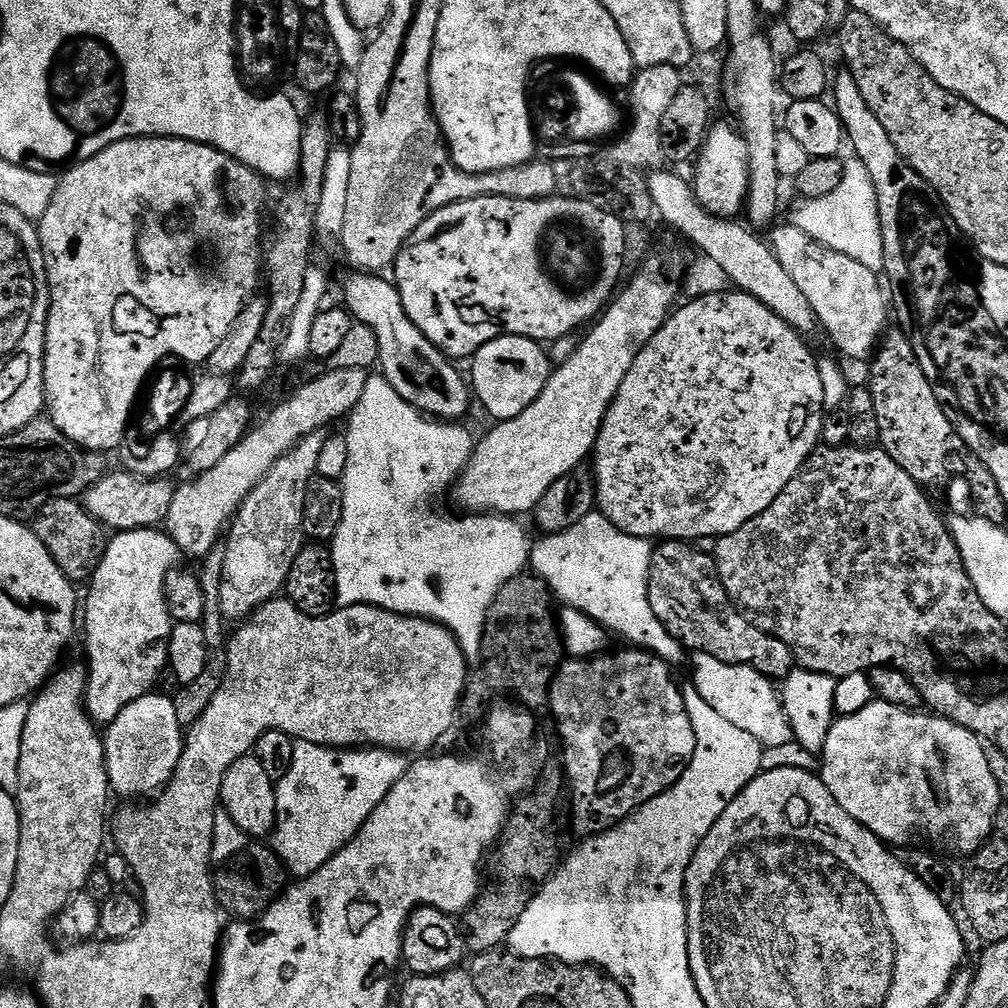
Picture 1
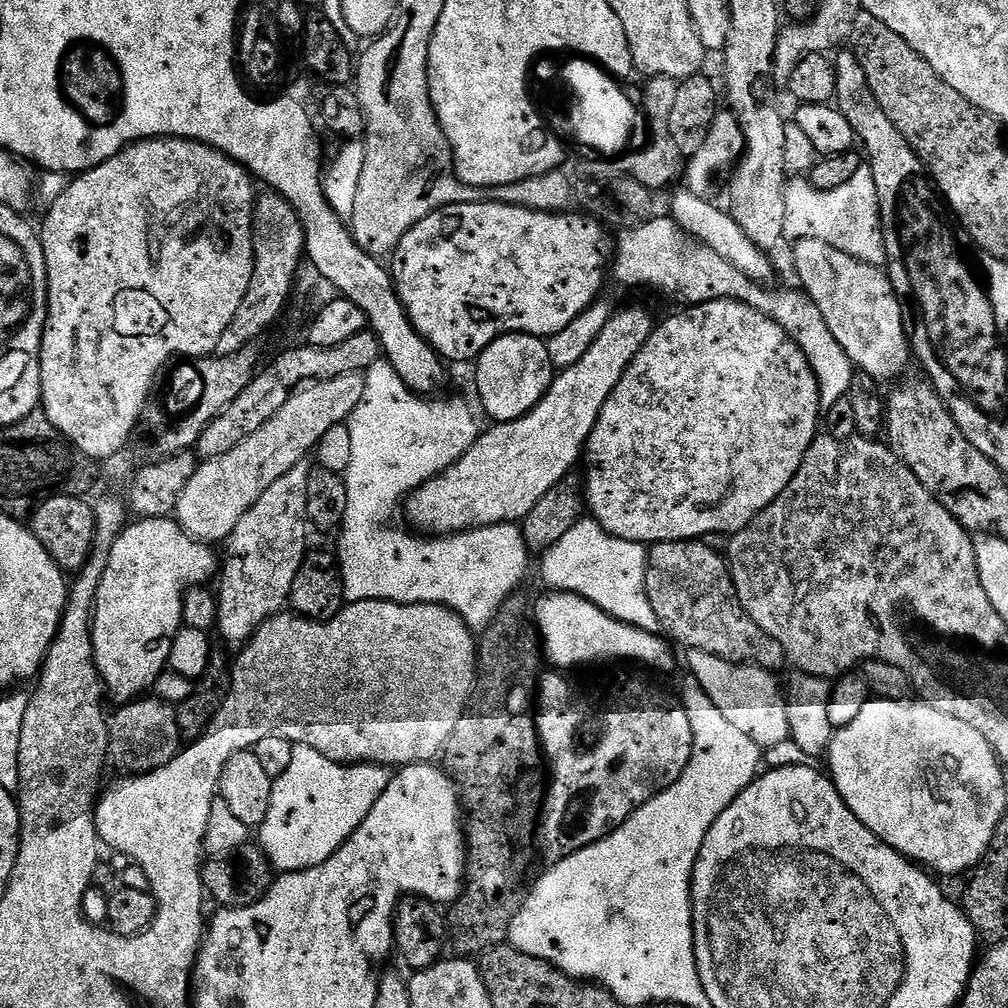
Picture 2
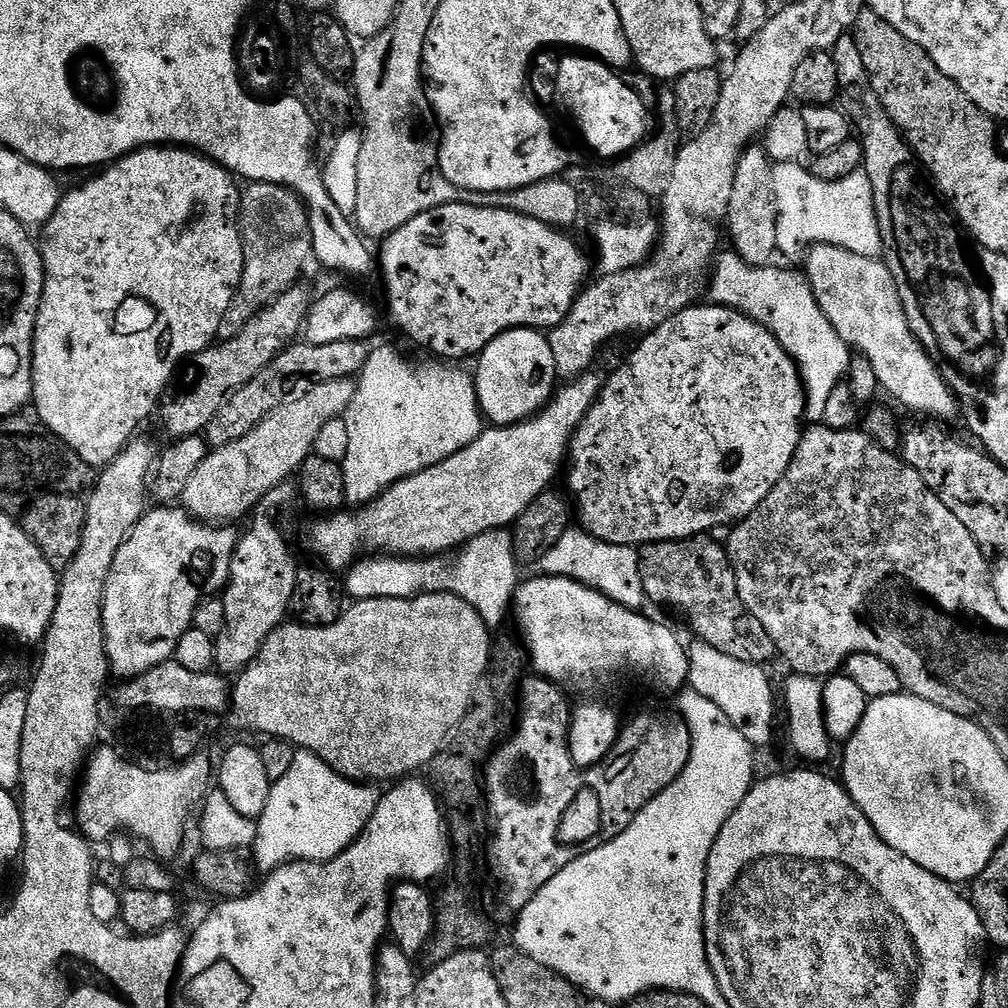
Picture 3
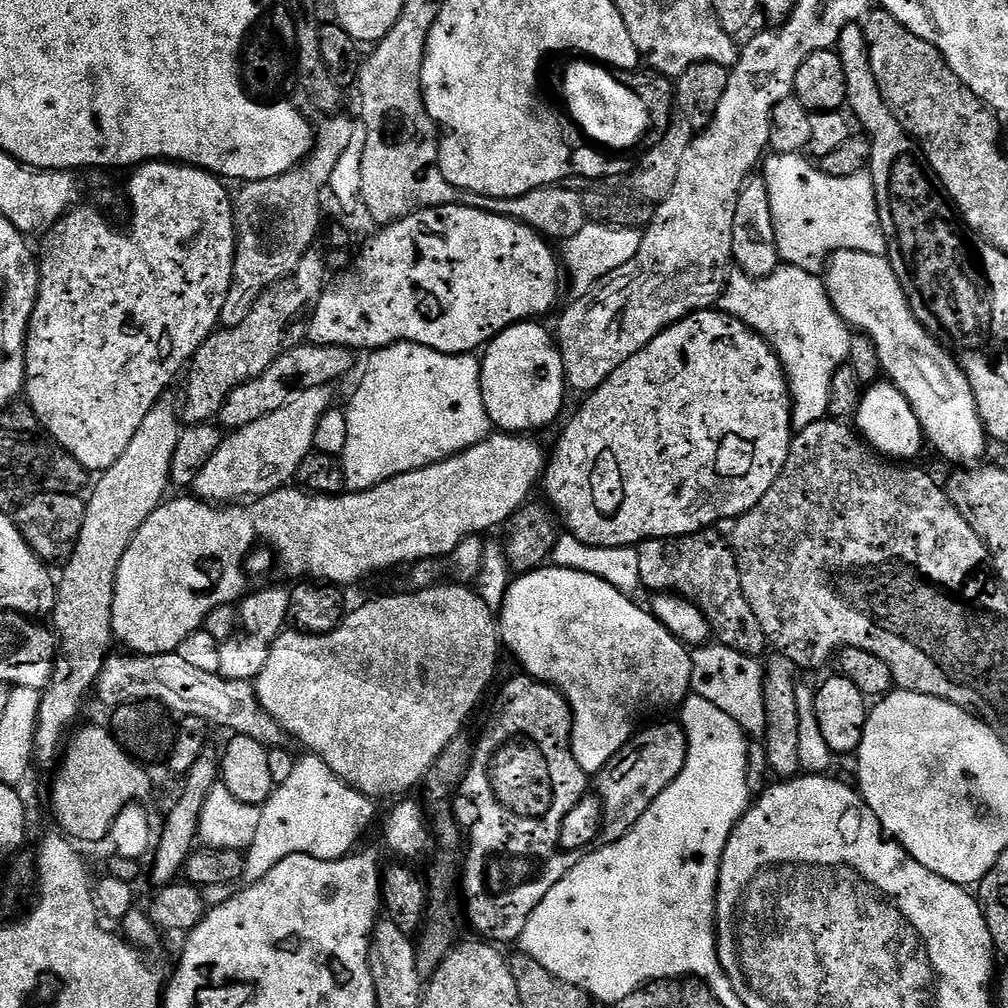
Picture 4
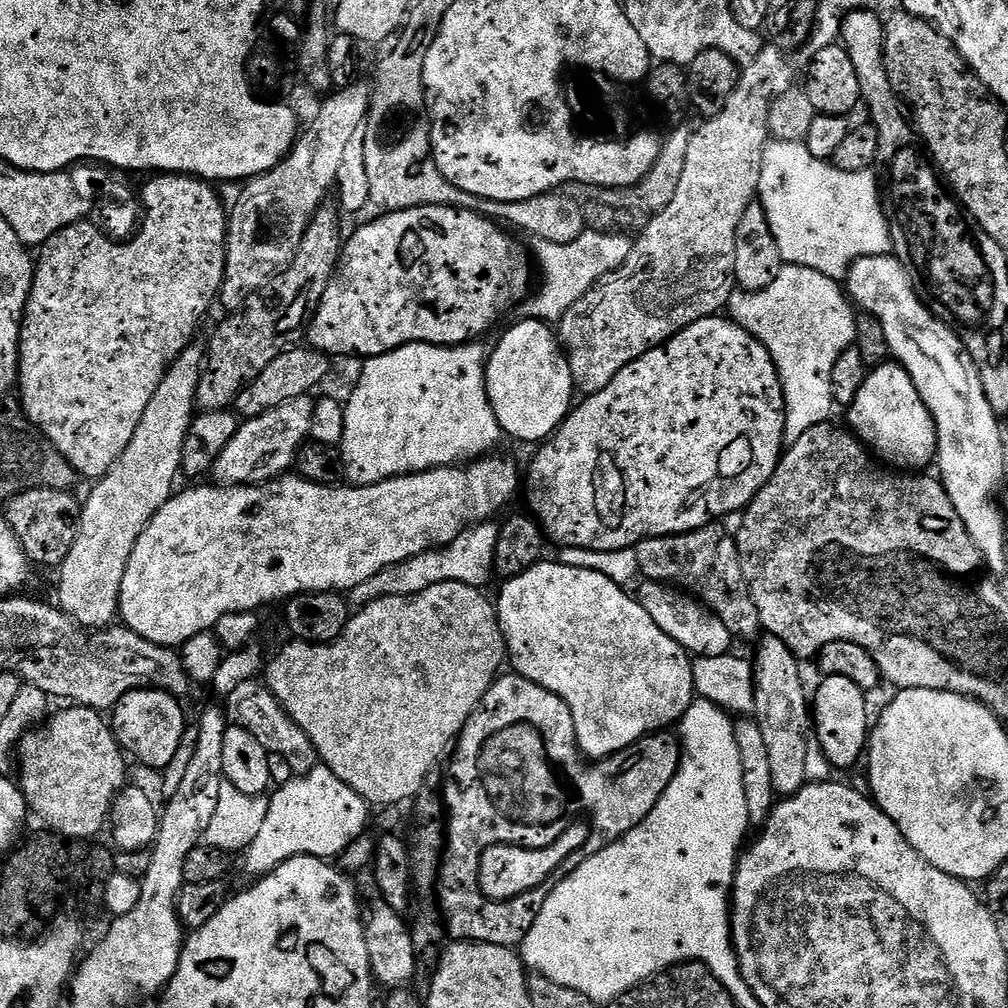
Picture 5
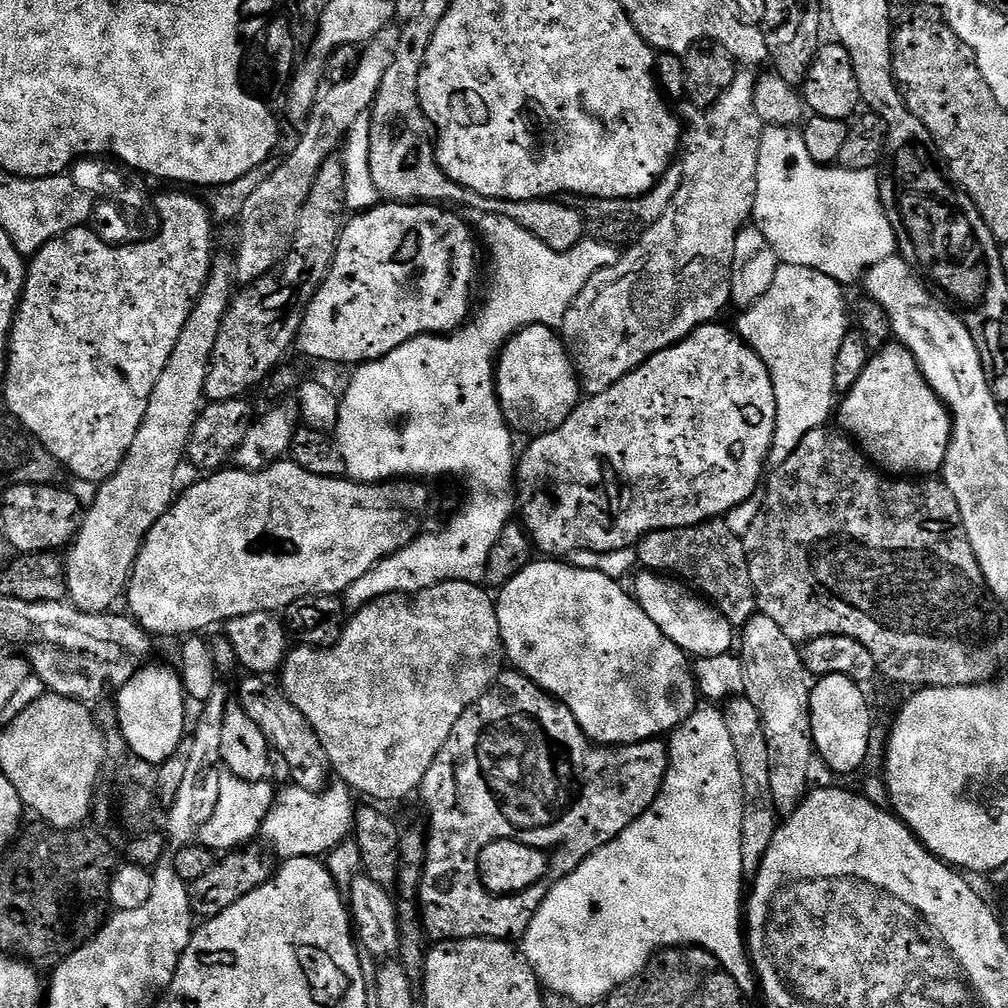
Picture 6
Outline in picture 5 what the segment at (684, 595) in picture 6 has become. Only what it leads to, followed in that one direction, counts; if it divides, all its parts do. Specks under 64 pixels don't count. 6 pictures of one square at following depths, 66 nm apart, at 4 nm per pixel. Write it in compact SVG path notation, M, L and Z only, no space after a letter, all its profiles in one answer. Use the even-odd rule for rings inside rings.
M663 582L641 583L638 599L646 614L658 622L658 630L670 634L674 642L678 642L690 654L697 657L726 655L733 651L734 637L730 630L710 611L705 604L701 604L695 596L676 586L669 586Z

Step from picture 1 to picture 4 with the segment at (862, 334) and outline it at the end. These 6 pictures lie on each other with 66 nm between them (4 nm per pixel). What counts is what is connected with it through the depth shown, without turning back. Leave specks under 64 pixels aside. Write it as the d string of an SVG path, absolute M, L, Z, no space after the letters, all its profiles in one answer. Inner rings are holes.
M858 250L833 252L822 279L830 302L848 327L876 343L883 375L904 392L916 411L927 443L933 444L956 466L979 465L990 445L990 437L976 411L969 377L967 380L963 370L950 357L944 356L941 345L916 321L887 255L875 256ZM912 355L924 363L925 372L920 377L904 376L904 359Z

